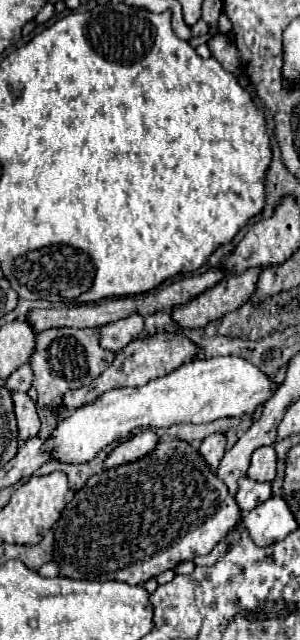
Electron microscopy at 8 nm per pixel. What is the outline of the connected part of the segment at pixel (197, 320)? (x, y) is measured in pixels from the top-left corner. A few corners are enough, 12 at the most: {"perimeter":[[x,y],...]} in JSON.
{"perimeter":[[261,267],[227,275],[173,319],[205,327],[251,299]]}

